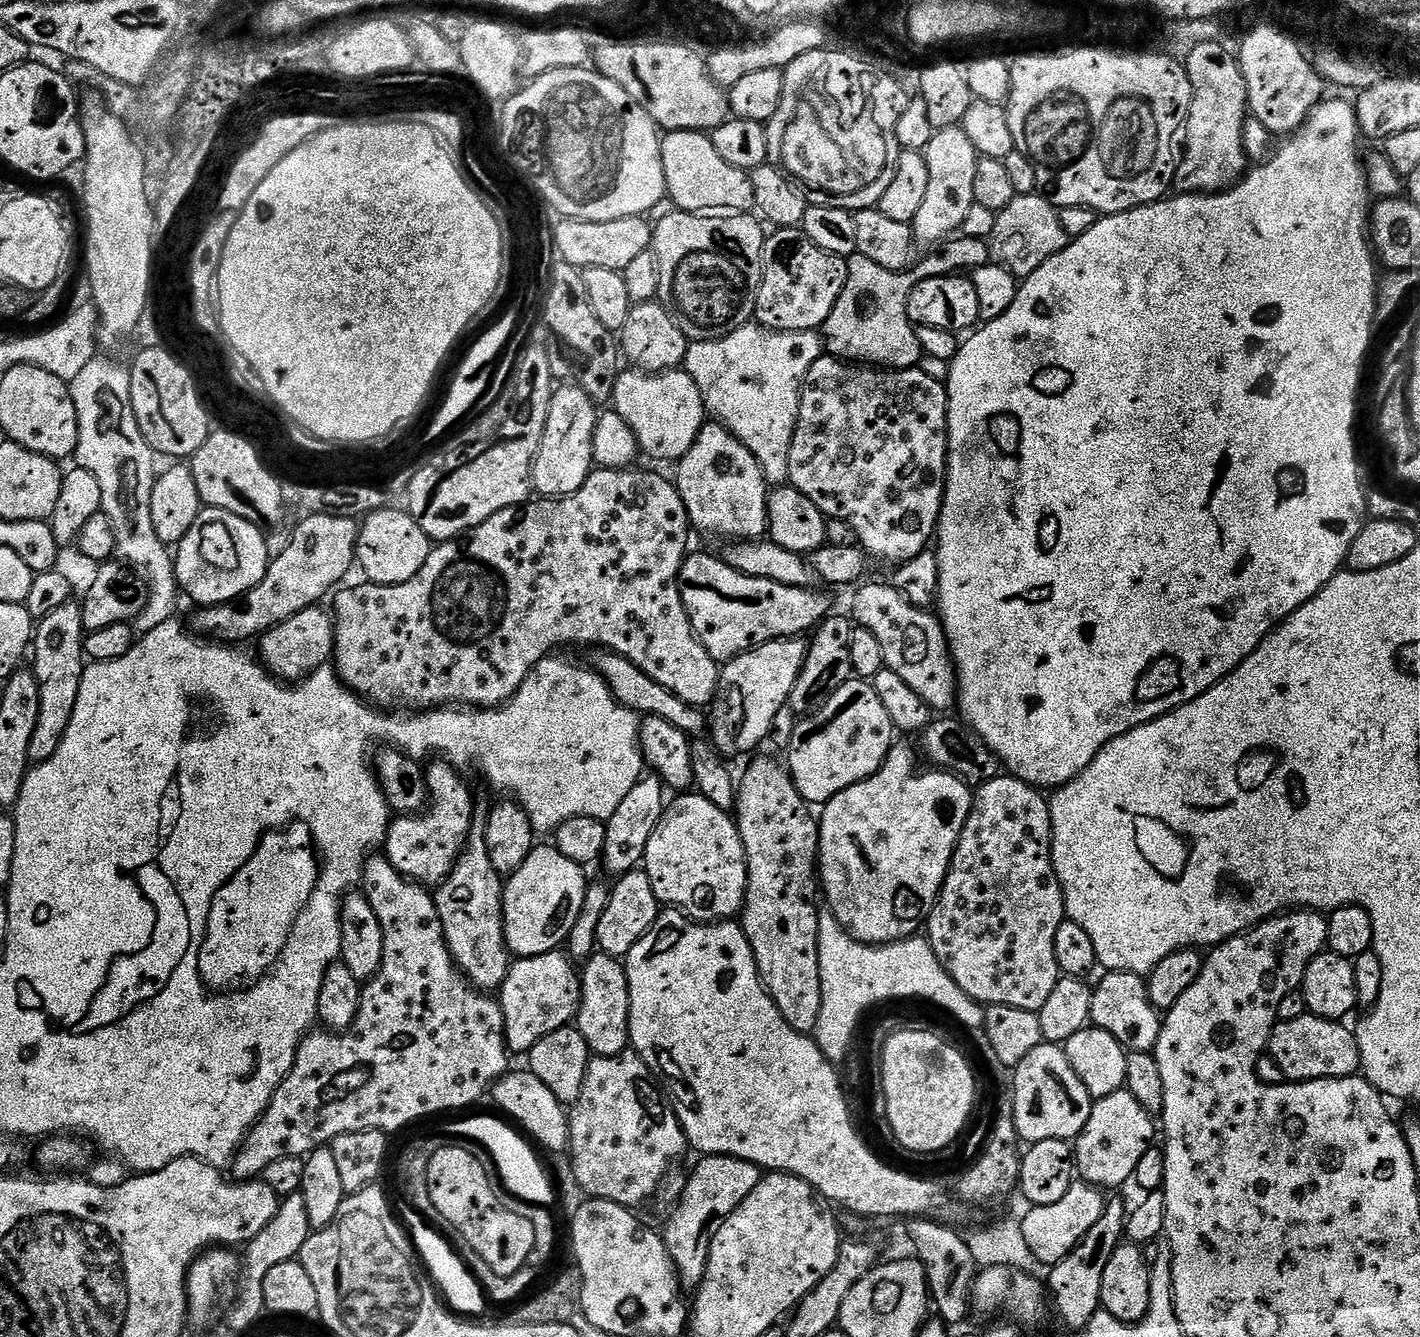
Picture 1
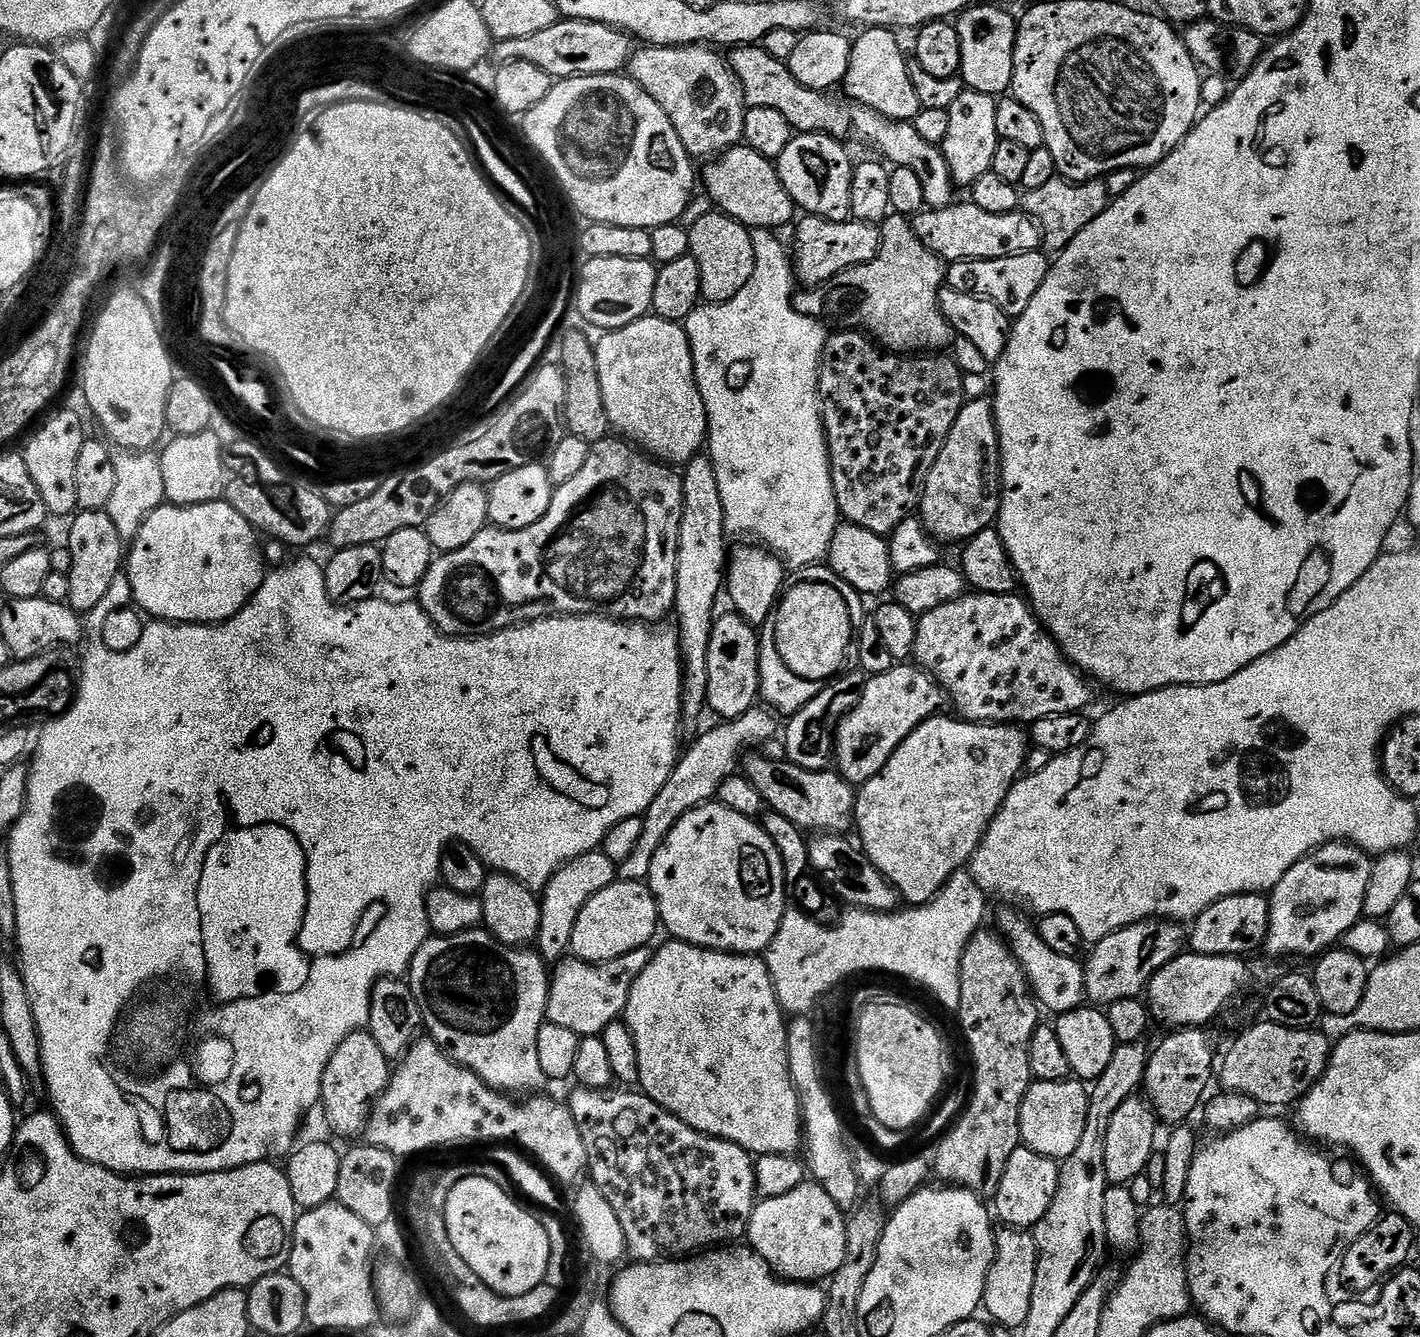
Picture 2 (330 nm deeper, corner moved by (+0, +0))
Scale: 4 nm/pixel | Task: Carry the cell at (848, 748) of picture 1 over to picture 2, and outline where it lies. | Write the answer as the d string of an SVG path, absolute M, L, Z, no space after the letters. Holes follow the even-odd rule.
M912 662L897 663L895 668L886 670L886 674L878 674L871 677L864 685L864 693L854 706L854 710L847 712L836 726L836 750L834 764L841 776L853 786L865 784L874 774L886 766L888 759L898 750L902 743L914 729L922 722L926 722L931 716L937 715L940 708L946 704L946 693L934 677L925 672L923 668Z

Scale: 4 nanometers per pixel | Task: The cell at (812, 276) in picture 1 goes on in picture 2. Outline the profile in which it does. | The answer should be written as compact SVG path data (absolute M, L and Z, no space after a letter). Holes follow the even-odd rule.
M805 215L803 219L800 225L795 225L796 245L791 245L790 255L794 261L795 279L808 288L827 285L846 269L870 262L878 254L880 230L877 225L851 218L834 222L821 216Z

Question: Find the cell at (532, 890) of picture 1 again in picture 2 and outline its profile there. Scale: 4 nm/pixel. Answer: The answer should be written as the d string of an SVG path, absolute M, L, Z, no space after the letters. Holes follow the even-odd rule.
M602 850L587 852L578 858L568 861L563 868L550 878L550 882L542 890L540 900L540 929L534 941L541 957L545 961L559 962L569 955L574 934L574 922L578 922L578 914L582 914L582 906L598 894L598 890L606 890L606 886L615 884L618 879L618 865Z

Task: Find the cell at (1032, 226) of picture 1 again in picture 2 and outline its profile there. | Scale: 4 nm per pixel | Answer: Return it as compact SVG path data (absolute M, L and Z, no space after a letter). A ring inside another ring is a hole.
M1057 178L1046 182L1046 186L1038 186L1038 190L1024 192L1020 198L1020 208L1032 221L1040 227L1040 242L1043 251L1048 254L1059 254L1102 210L1106 210L1110 203L1110 197L1103 179L1087 180L1081 184L1073 184L1072 181Z

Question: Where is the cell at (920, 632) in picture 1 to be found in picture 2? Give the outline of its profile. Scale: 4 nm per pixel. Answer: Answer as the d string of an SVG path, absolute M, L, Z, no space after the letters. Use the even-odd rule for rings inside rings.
M965 594L954 602L946 602L946 606L938 606L938 610L930 610L917 619L916 625L915 663L939 682L950 704L969 722L1030 726L1035 720L1054 714L1083 713L1092 700L1093 685L1068 663L1023 595Z

